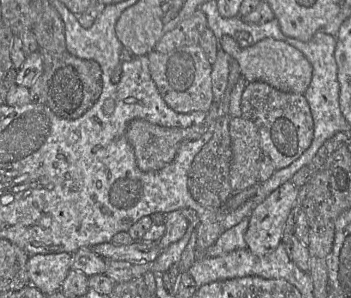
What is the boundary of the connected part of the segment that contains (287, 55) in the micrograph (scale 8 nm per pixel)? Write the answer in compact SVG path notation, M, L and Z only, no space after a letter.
M229 35L219 40L219 48L235 59L242 78L247 82L265 82L272 87L289 93L304 94L312 80L312 66L306 57L293 46L273 39L265 38L256 44L242 48Z

